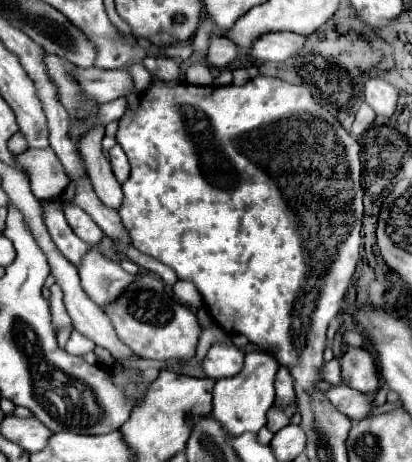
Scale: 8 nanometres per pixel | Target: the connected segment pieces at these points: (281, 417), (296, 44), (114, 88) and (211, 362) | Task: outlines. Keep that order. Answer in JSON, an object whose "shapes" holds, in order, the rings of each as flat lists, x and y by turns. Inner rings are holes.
{"shapes":[[[291,404,287,408,271,408,267,412,267,428,271,432,279,432,281,428,285,428,289,424,293,412,295,412,295,404]],[[269,32,255,40,251,56,265,62,285,62,305,48,307,36,295,32]],[[79,68,75,72,75,78,83,92,97,104,121,98,133,86,133,80,125,70]],[[231,340,217,342,209,348,203,360,203,370,213,380,233,378,243,370,243,358,245,354]]]}

